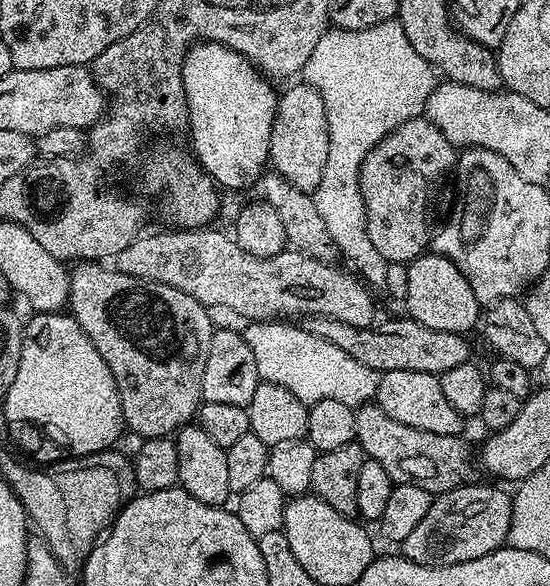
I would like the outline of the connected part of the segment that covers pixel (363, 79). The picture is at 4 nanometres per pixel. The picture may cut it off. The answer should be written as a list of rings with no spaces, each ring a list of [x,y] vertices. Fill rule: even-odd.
[[[394,20],[362,30],[326,30],[319,44],[315,44],[311,60],[307,60],[303,78],[308,85],[317,89],[317,94],[323,100],[329,129],[327,168],[323,168],[323,180],[319,180],[319,188],[312,193],[315,208],[319,208],[319,216],[323,216],[323,224],[327,224],[327,232],[331,232],[331,240],[337,245],[340,257],[350,258],[358,270],[356,273],[366,283],[371,282],[378,288],[384,288],[387,284],[389,263],[383,256],[379,256],[375,244],[371,244],[371,236],[367,236],[365,201],[361,191],[361,165],[367,152],[371,152],[371,148],[375,148],[379,140],[383,140],[399,124],[418,117],[424,111],[426,100],[439,84],[438,75],[433,66],[411,48],[403,28]]]

